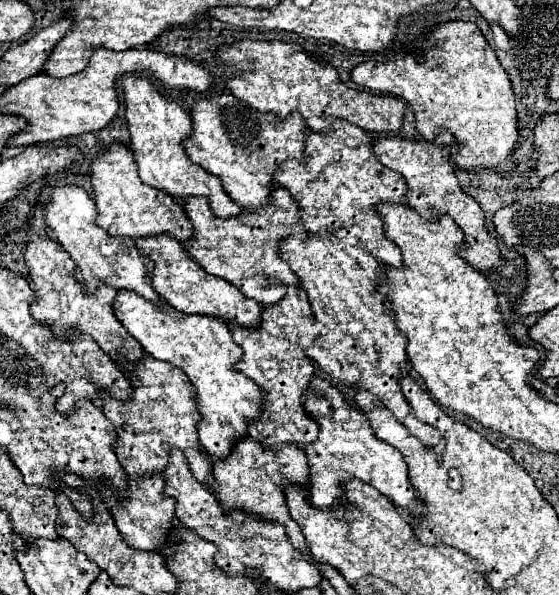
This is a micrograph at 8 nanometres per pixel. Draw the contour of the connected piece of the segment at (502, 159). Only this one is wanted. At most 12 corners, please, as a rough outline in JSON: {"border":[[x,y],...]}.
{"border":[[476,23],[352,79],[410,103],[424,141],[464,145],[460,169],[510,179],[512,81]]}

